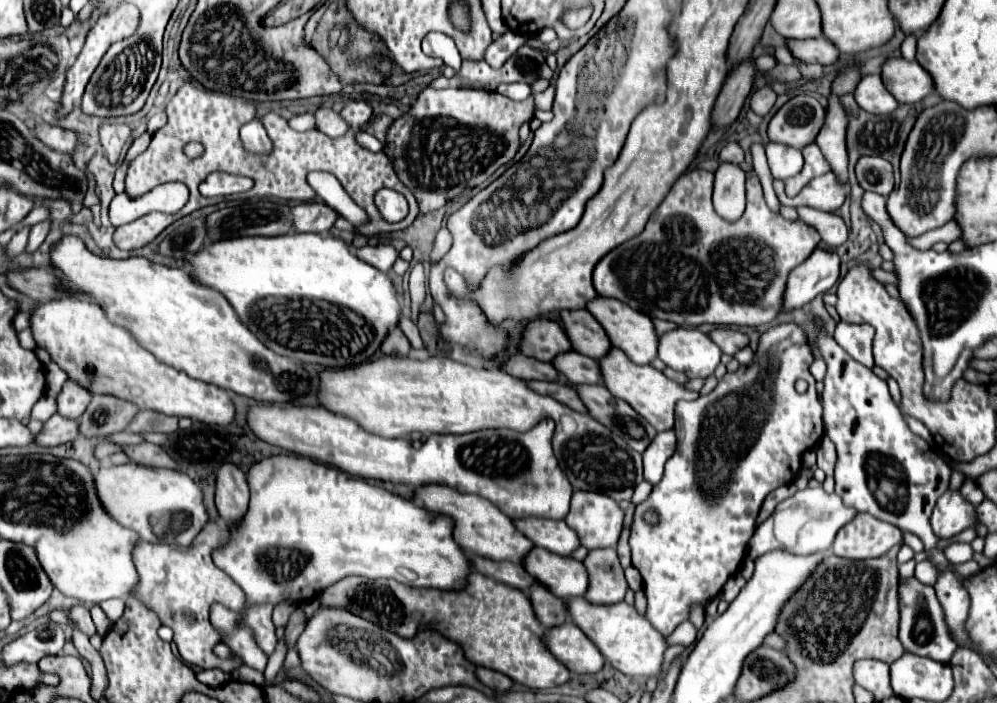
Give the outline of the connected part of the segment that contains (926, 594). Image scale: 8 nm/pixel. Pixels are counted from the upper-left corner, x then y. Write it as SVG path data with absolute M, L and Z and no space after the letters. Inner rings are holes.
M915 576L899 580L899 640L907 652L913 652L917 656L925 656L937 662L949 662L953 656L953 650L959 646L953 642L949 628L945 624L943 608L935 596L935 588L919 582Z

